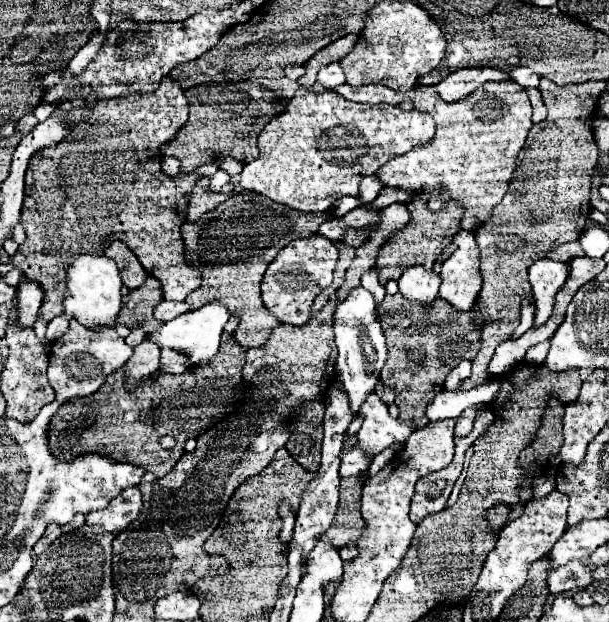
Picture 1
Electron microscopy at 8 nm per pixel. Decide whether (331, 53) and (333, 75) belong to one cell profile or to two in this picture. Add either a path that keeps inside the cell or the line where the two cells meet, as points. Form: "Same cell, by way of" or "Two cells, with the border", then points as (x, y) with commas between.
Two cells, with the border (316, 81), (317, 74), (319, 73), (319, 70), (323, 68), (323, 66), (328, 66), (333, 62), (339, 63)

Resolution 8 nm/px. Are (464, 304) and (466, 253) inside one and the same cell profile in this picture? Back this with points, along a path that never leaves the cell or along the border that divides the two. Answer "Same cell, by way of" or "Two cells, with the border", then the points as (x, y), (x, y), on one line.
Same cell, by way of (459, 279)

